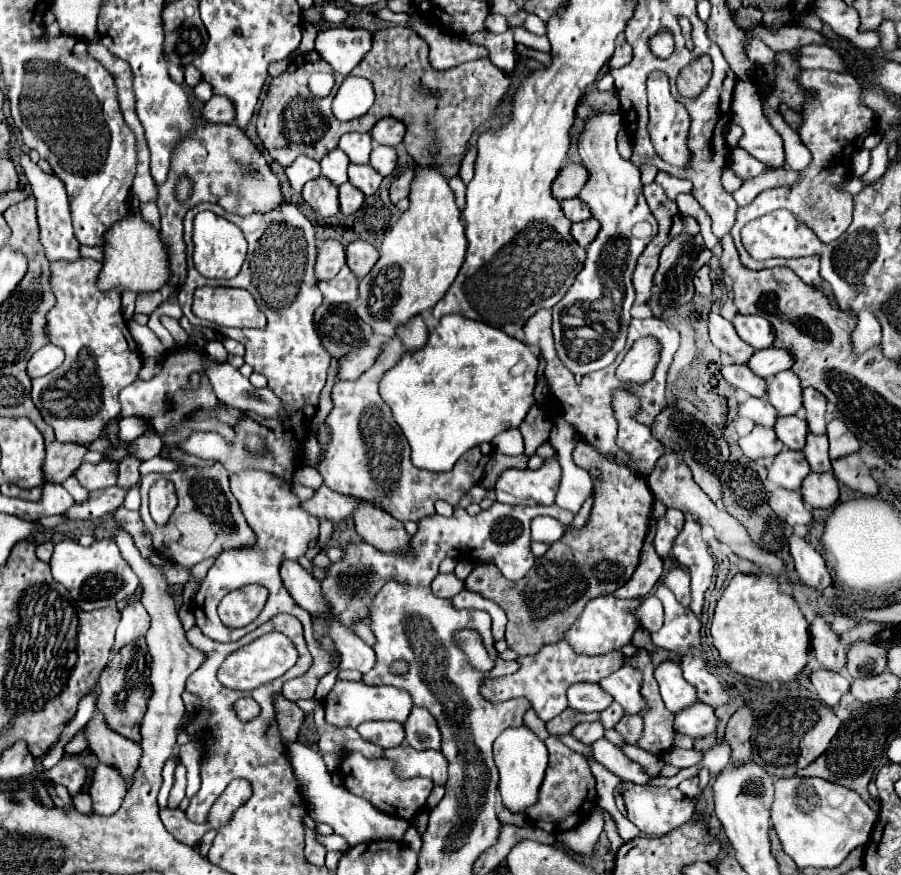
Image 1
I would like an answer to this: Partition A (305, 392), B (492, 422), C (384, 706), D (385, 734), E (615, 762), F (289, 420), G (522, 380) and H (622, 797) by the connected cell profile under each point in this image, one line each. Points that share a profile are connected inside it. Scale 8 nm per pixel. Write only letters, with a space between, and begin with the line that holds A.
A F
B G
C
D
E
H

